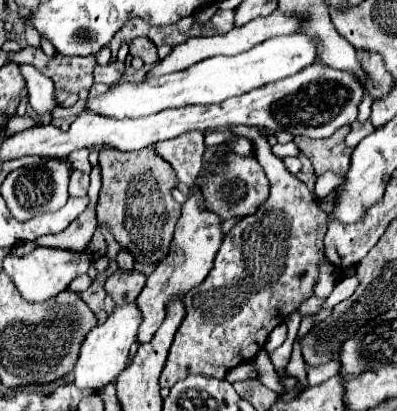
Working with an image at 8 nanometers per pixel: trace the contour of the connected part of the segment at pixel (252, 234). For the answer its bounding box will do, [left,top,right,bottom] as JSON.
[161,127,327,387]

